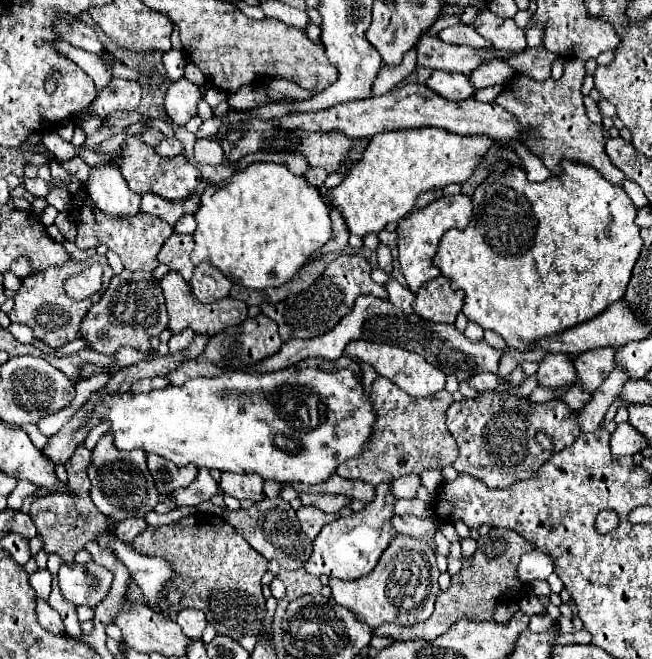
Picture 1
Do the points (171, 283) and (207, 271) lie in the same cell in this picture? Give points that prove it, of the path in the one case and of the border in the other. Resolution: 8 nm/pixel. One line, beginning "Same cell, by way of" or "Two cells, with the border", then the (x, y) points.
Two cells, with the border (190, 283), (195, 298), (203, 304), (212, 304), (221, 298), (229, 297)

